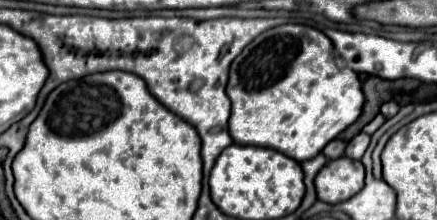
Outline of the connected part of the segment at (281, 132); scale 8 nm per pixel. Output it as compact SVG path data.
M279 25L253 39L235 57L229 71L229 133L233 141L241 145L259 145L281 151L299 163L319 155L329 141L333 141L361 115L365 103L365 95L361 91L361 81L357 73L351 67L347 69L341 58L345 61L339 51L335 51L335 45L327 35L307 25Z

